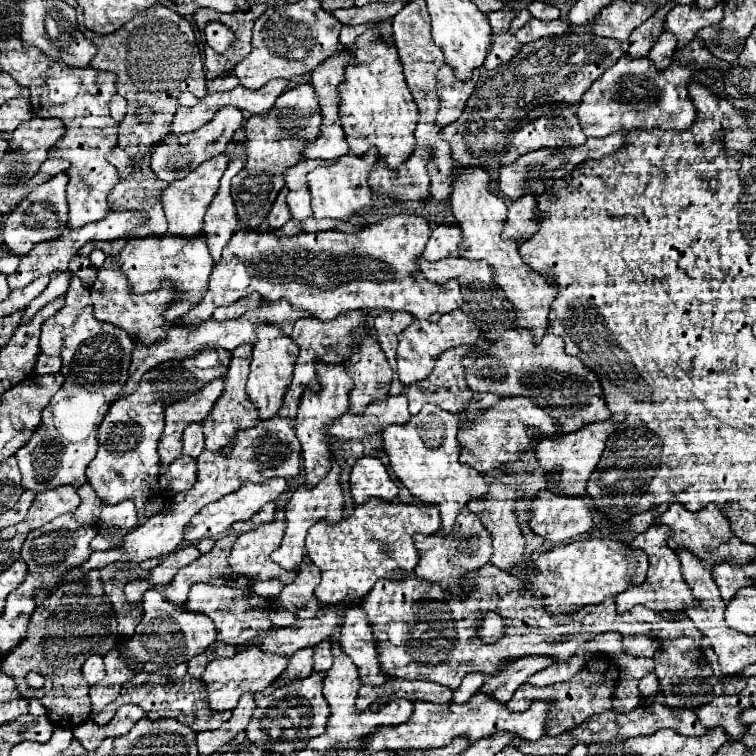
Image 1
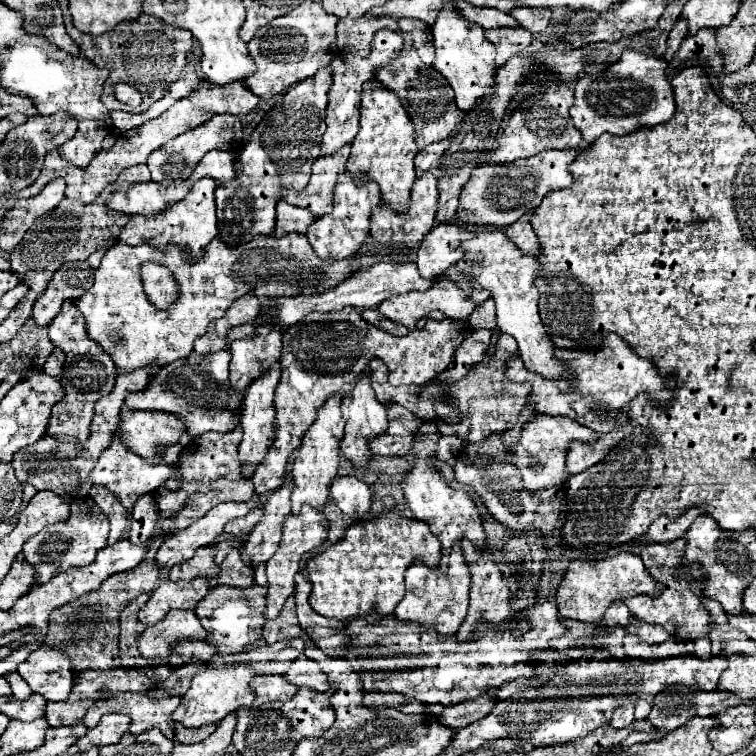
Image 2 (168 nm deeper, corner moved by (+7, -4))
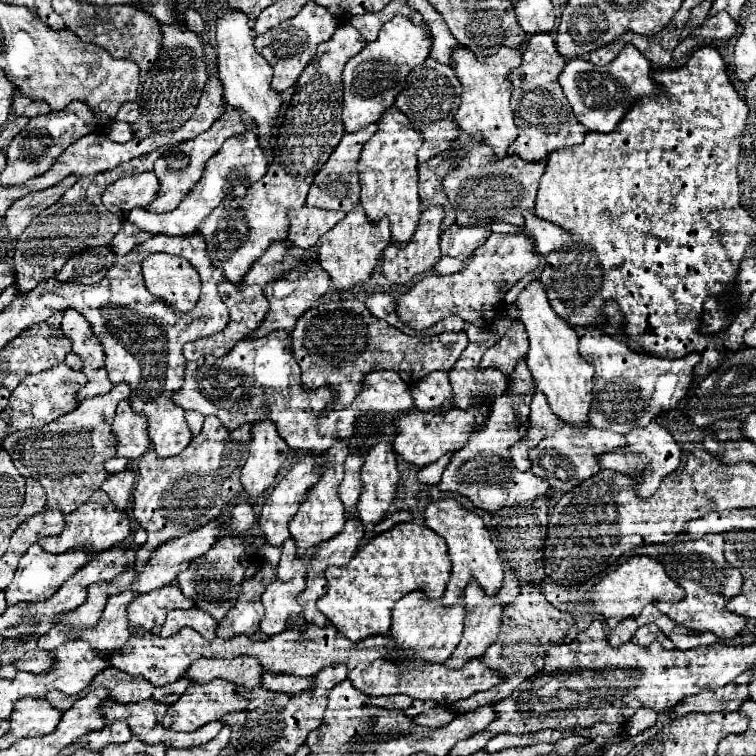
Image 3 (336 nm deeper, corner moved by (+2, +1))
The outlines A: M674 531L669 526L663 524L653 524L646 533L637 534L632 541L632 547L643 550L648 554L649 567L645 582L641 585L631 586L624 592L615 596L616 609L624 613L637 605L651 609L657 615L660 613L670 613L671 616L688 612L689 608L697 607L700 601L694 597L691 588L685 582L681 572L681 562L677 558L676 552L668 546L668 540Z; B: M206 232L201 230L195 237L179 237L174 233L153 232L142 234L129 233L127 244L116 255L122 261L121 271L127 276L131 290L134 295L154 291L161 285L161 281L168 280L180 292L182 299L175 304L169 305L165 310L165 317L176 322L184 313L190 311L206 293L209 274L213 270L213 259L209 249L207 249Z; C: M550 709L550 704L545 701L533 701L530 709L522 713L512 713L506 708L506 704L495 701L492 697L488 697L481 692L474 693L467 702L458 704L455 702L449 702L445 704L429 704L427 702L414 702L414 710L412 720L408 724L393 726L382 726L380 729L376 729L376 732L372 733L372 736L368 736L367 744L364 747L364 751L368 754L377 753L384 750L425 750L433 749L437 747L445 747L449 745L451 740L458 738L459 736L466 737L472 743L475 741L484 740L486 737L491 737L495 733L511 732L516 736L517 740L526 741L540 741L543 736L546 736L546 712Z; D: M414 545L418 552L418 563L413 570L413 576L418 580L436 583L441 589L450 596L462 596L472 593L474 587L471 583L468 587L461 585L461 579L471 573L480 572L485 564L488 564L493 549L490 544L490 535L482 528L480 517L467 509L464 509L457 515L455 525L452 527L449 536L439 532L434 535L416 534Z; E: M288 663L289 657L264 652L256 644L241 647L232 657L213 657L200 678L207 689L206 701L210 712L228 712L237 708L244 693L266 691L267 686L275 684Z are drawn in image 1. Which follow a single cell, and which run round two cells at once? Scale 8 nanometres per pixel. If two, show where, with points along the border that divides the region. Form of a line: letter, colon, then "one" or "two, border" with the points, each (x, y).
A: one
B: one
C: one
D: one
E: one

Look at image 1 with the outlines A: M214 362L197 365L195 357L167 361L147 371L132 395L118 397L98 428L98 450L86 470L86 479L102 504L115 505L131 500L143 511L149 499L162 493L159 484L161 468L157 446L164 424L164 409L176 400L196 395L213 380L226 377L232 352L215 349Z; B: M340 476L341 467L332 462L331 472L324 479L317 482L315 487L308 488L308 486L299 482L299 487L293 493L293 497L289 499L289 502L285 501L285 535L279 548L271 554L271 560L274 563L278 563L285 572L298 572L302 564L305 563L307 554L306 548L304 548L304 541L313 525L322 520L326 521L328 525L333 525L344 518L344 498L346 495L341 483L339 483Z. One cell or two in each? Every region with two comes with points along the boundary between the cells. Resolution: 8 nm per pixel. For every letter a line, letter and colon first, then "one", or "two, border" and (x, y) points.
A: one
B: one

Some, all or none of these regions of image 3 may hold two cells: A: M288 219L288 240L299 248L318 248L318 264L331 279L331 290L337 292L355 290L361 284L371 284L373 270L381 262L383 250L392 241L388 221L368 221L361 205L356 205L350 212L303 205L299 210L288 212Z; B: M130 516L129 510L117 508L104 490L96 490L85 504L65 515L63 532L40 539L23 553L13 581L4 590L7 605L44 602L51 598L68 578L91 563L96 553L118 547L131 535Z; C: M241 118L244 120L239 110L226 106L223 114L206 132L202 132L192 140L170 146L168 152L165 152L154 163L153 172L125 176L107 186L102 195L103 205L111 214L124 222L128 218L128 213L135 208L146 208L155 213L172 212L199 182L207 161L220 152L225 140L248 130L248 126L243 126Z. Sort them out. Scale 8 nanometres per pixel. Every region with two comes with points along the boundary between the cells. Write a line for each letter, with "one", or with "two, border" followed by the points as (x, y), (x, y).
A: two, border (346, 212), (318, 240), (316, 246)
B: two, border (37, 543), (46, 551), (54, 553), (86, 545), (95, 553)
C: two, border (153, 171), (159, 181), (159, 189), (146, 207)

